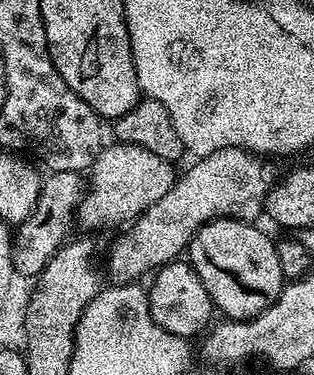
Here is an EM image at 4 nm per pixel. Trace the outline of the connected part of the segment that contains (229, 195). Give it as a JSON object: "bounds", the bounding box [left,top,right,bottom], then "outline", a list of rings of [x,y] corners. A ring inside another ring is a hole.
{"bounds":[109,148,279,284],"outline":[[[224,148],[218,152],[212,152],[210,156],[202,156],[192,161],[186,172],[182,171],[177,180],[151,206],[142,216],[132,221],[131,227],[113,244],[109,252],[109,276],[110,281],[117,284],[131,284],[140,281],[140,276],[148,277],[154,270],[165,267],[166,264],[176,261],[177,256],[188,249],[193,235],[205,224],[212,224],[215,220],[244,220],[246,222],[256,221],[257,215],[262,215],[265,207],[265,198],[269,195],[270,188],[278,179],[279,172],[272,168],[272,163],[267,162],[266,157],[252,152],[246,152],[243,148]]]}

